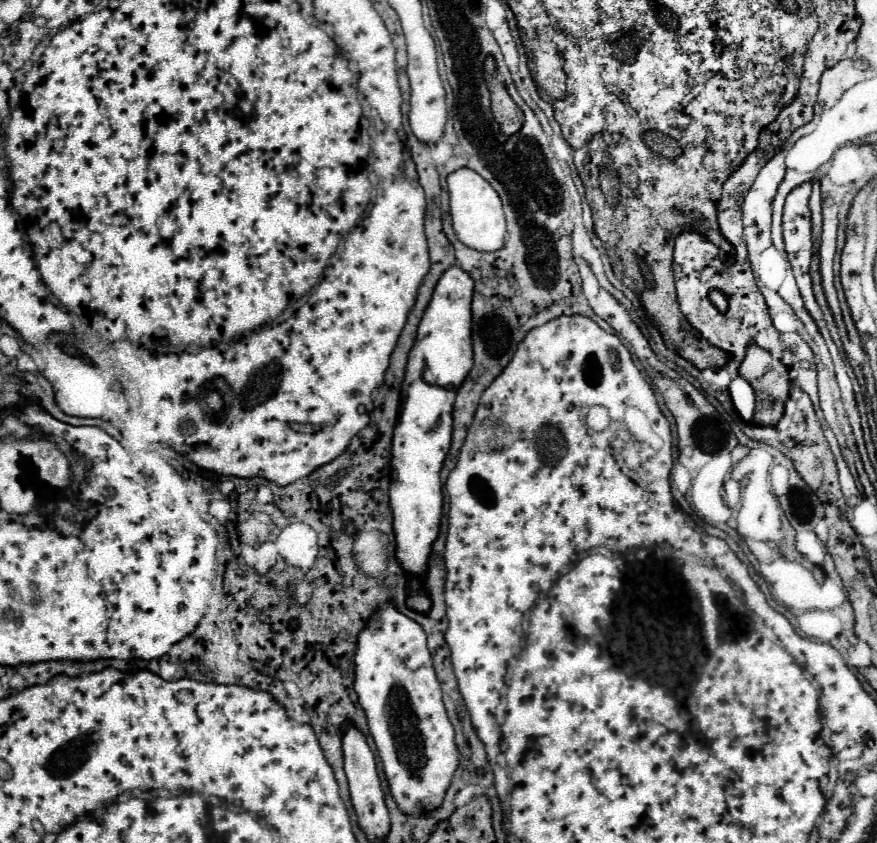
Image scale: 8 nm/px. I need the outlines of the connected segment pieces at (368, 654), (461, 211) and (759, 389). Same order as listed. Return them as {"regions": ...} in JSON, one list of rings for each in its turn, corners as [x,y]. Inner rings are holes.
{"regions":[[[[384,604],[360,632],[354,664],[358,704],[366,710],[368,728],[394,802],[410,816],[424,816],[440,808],[458,766],[458,748],[426,648],[424,630],[392,608],[392,604]]],[[[460,168],[448,176],[448,190],[450,190],[450,214],[452,226],[456,236],[468,248],[480,252],[496,252],[504,246],[506,236],[506,220],[502,212],[502,202],[498,192],[476,172],[468,168]]],[[[752,344],[746,350],[746,356],[738,368],[738,374],[750,382],[750,386],[756,392],[756,412],[754,412],[754,422],[756,424],[764,424],[764,426],[776,426],[778,420],[784,414],[784,404],[788,400],[788,390],[790,390],[790,376],[788,376],[788,368],[770,356],[768,350]]]]}

